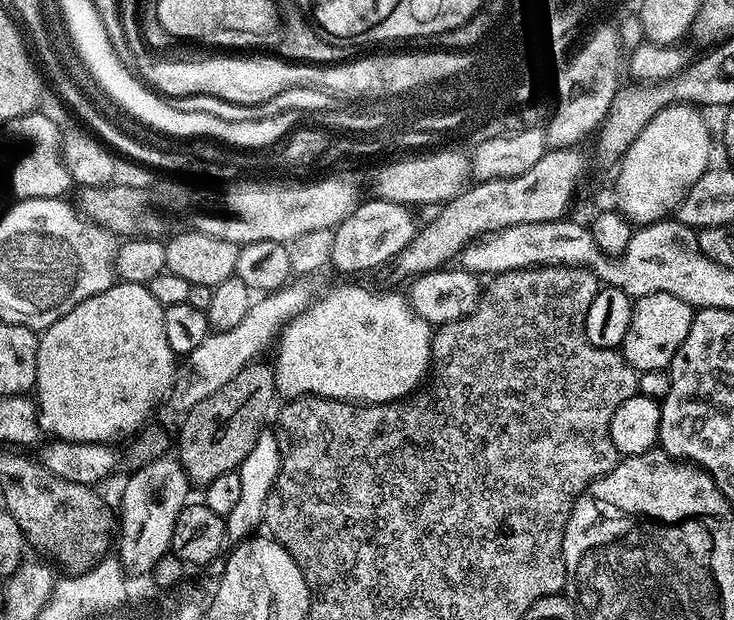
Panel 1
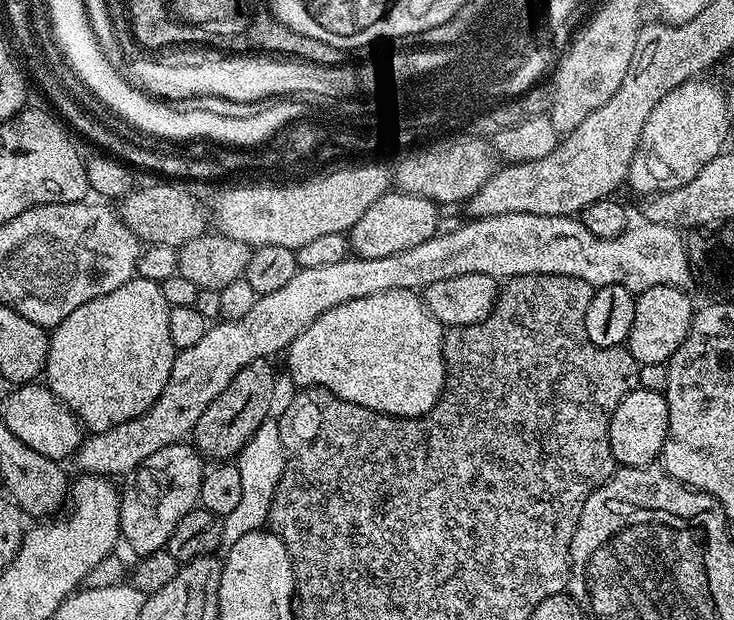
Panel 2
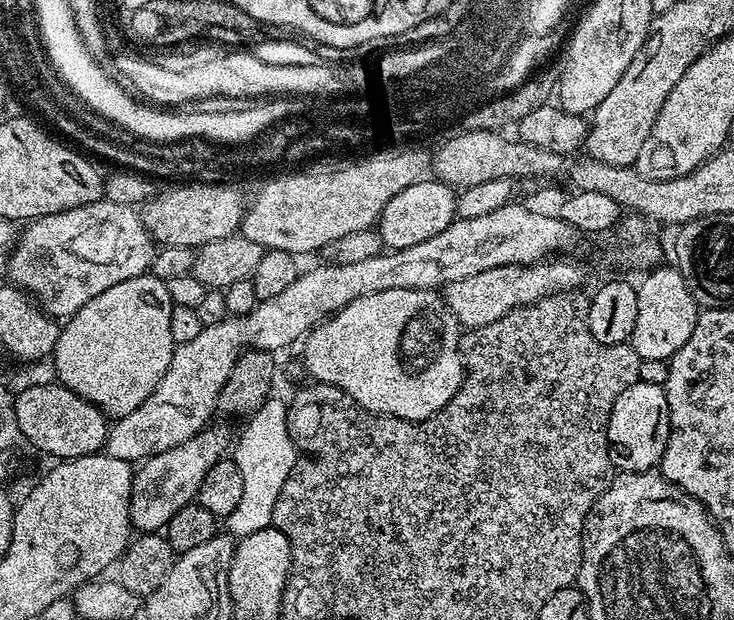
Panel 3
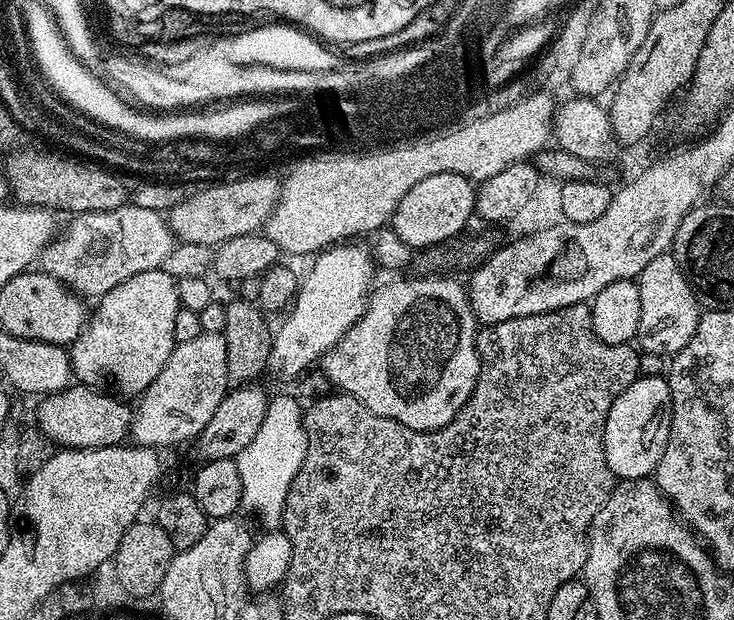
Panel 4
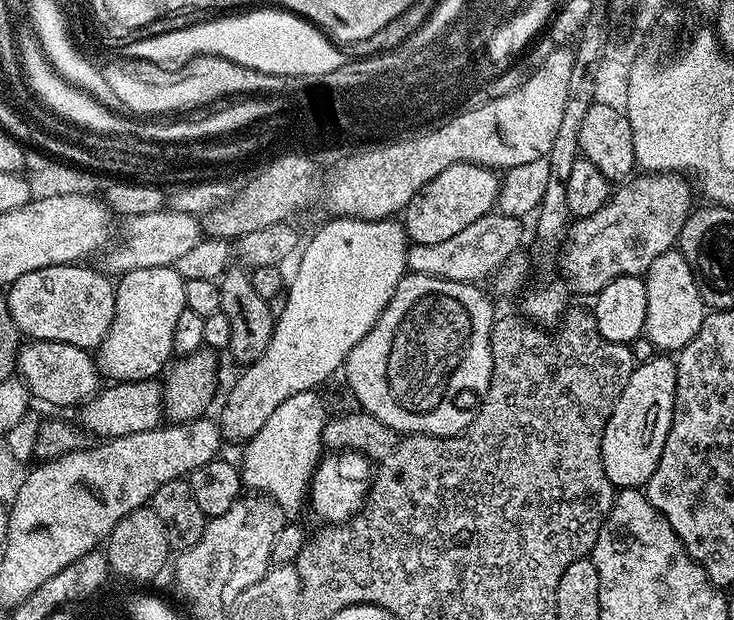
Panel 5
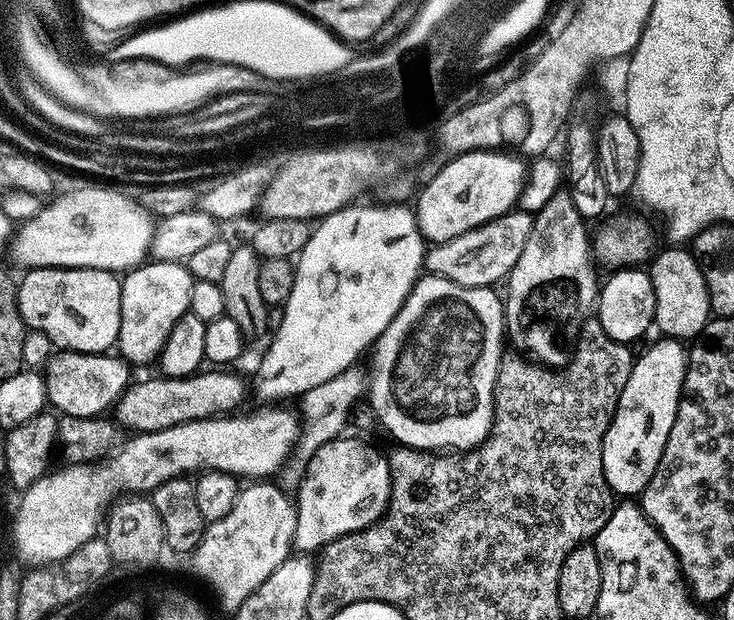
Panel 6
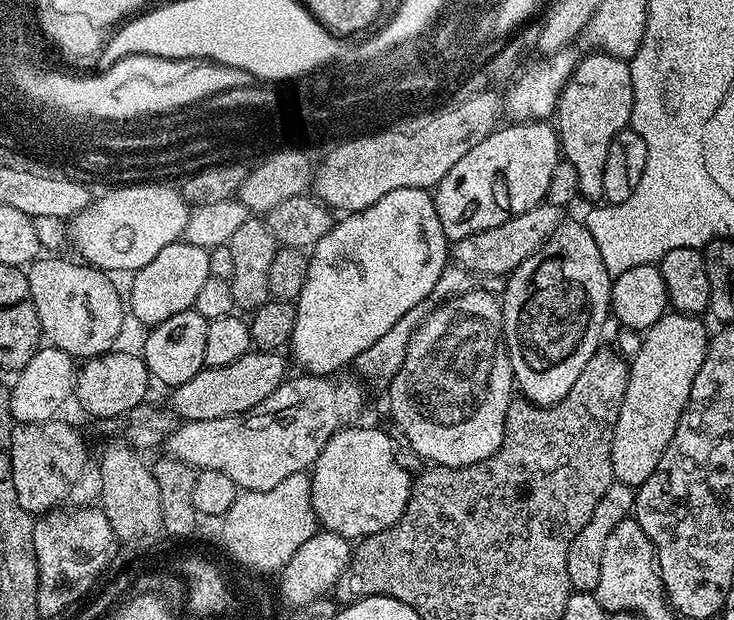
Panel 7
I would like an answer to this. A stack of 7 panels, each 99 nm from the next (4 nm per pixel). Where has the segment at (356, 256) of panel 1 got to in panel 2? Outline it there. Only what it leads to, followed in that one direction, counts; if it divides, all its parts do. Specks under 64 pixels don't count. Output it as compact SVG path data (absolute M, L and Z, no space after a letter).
M398 192L386 194L378 198L378 202L374 202L374 206L370 206L370 210L366 210L366 214L362 214L347 233L351 251L362 258L386 258L410 250L437 235L441 227L439 211L436 201L425 196Z

